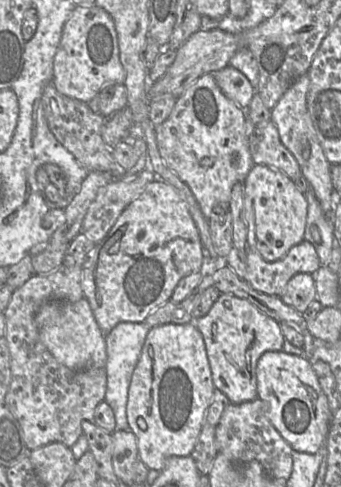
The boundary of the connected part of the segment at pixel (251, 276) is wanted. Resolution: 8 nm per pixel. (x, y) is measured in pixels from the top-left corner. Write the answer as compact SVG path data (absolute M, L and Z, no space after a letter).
M306 240L293 246L287 255L278 261L265 261L249 248L246 250L246 256L247 270L243 279L253 289L279 297L295 274L312 274L322 265L316 249Z

